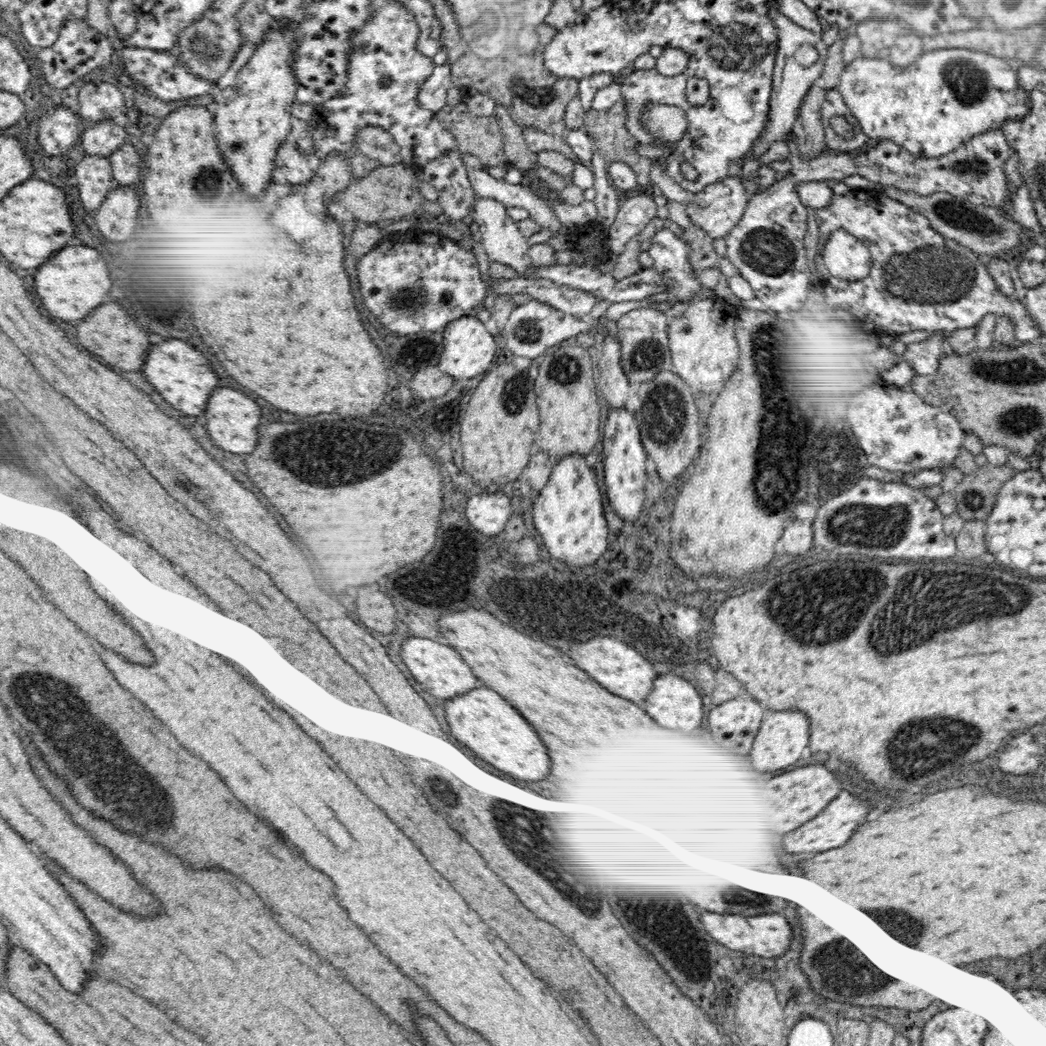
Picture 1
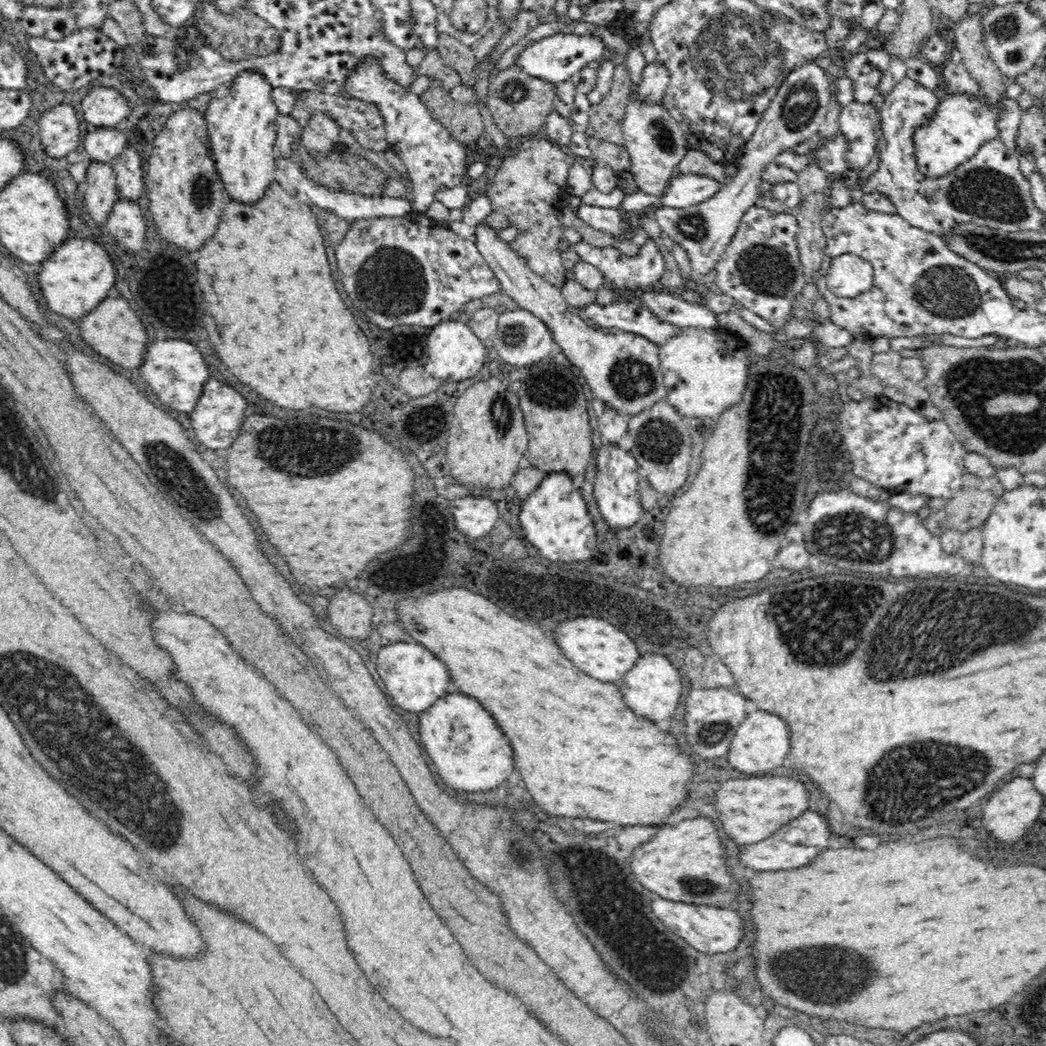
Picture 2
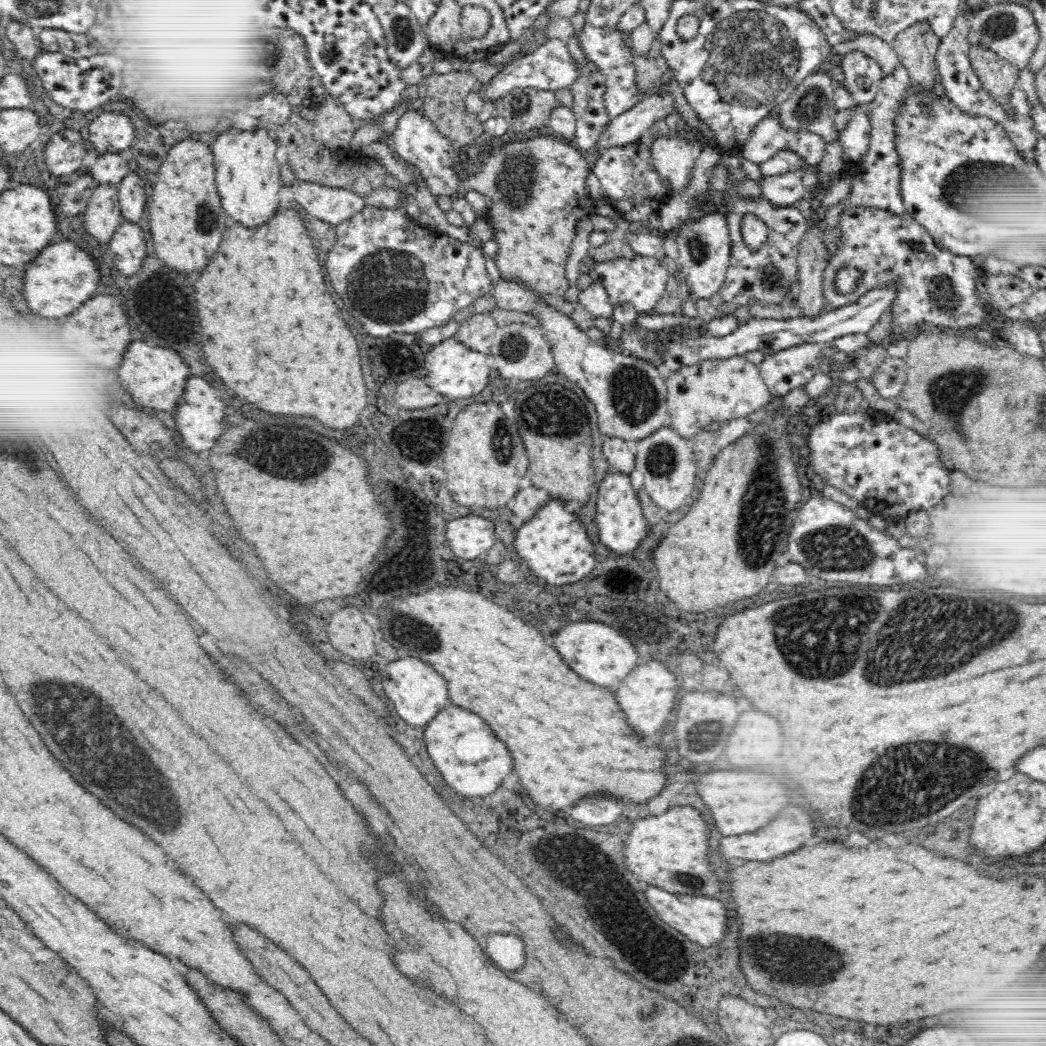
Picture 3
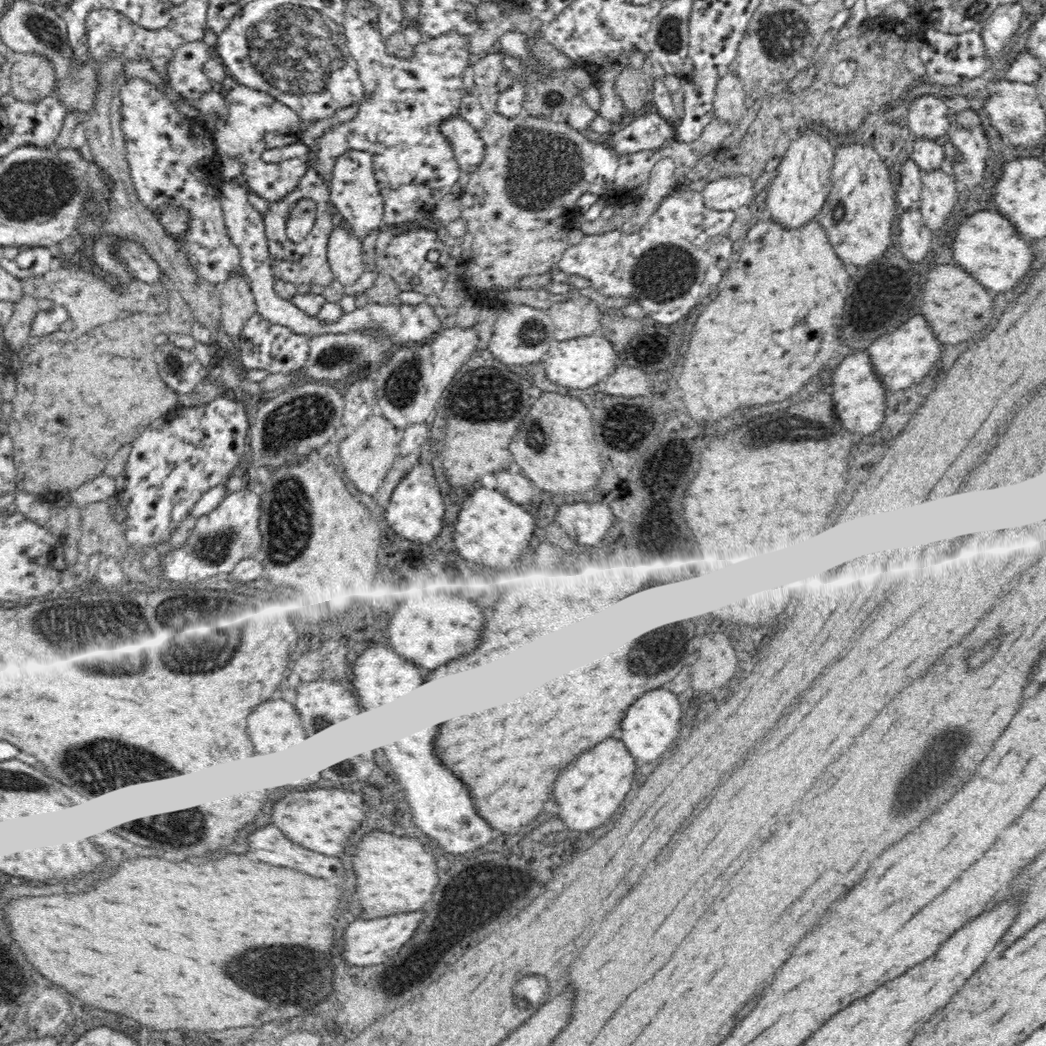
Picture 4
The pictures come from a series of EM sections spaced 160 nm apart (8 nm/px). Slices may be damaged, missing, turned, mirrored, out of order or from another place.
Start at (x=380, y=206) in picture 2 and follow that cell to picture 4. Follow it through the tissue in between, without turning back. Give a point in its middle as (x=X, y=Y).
(x=731, y=193)

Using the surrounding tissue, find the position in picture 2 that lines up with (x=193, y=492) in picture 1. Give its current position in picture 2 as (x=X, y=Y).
(x=183, y=489)

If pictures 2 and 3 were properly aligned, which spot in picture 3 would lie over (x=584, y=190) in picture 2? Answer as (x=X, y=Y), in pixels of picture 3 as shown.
(x=593, y=200)

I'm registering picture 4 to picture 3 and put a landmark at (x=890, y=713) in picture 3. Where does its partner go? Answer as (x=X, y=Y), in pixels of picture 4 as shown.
(x=129, y=706)

